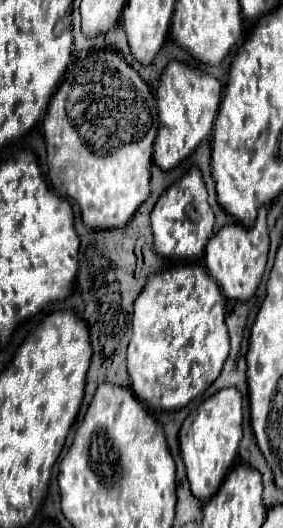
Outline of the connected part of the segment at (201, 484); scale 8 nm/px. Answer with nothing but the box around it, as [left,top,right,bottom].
[180,388,242,502]

